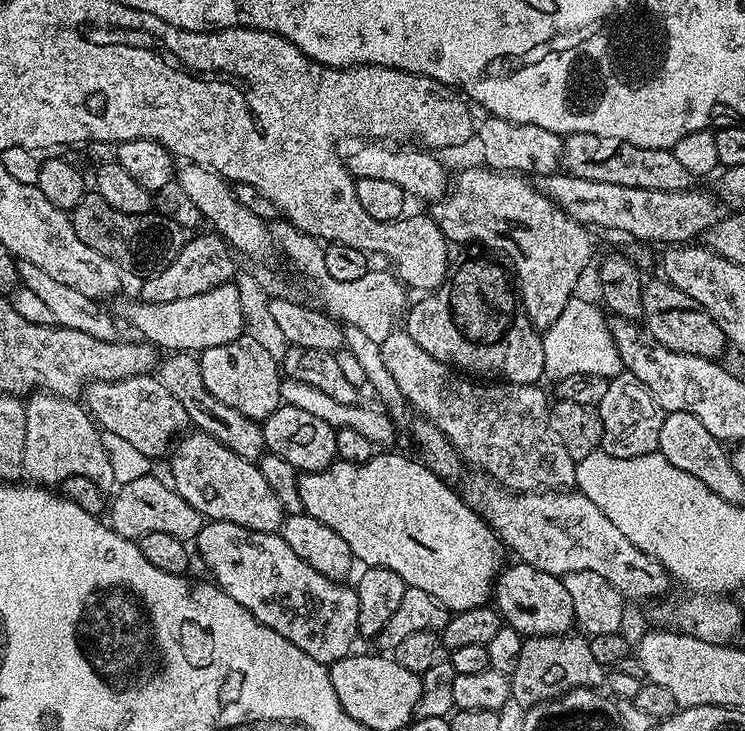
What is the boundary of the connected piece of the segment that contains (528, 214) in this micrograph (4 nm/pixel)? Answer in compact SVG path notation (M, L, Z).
M487 166L457 171L448 193L442 199L433 201L429 208L428 214L450 242L477 240L493 248L497 257L505 256L500 258L507 261L510 268L512 263L511 271L514 273L520 304L530 322L537 330L554 326L566 304L577 295L580 275L587 270L592 260L593 233L585 225L565 214L550 198L543 196L531 179L520 174L498 172Z

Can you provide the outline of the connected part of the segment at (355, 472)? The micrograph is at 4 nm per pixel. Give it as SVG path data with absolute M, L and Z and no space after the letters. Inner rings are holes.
M396 450L381 451L365 464L337 459L326 470L300 476L304 511L336 531L361 565L394 570L407 587L426 590L449 613L485 607L493 599L496 578L506 557L500 537L471 503L452 488L455 487L449 481L431 472L419 459L407 460Z

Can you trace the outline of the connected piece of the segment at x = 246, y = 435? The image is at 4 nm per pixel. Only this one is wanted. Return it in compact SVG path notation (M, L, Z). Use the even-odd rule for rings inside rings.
M176 350L165 355L158 365L158 379L174 398L178 398L178 403L182 405L182 410L186 410L189 421L199 431L205 432L210 438L214 438L226 450L234 450L238 458L246 458L253 462L259 461L265 455L264 429L257 421L246 418L234 406L226 406L226 402L218 402L210 390L206 390L206 382L202 382L200 373L200 362L195 355L184 350Z

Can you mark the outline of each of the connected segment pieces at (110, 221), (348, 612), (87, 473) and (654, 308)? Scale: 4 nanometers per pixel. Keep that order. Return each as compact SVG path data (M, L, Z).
M95 194L84 195L82 202L78 202L70 215L74 234L78 234L78 238L82 238L86 246L90 246L90 250L98 250L98 254L115 262L117 268L125 273L137 272L140 278L153 276L170 266L186 243L185 229L180 228L170 218L155 211L146 214L122 214Z
M208 520L196 535L195 547L212 571L211 579L217 588L254 614L262 626L282 634L286 642L294 642L310 658L331 666L353 651L352 643L358 640L360 631L355 587L318 574L314 566L306 566L286 546L283 535L246 530L225 520Z
M32 394L27 397L24 409L24 471L29 481L40 486L60 486L64 480L81 475L103 490L111 489L116 484L114 470L110 467L110 460L106 458L100 441L101 429L75 399L51 394Z
M663 278L652 281L649 279L645 283L642 310L644 311L643 327L646 329L647 335L657 344L666 346L675 352L707 360L720 358L724 348L726 349L726 341L718 322L714 322L714 318L710 318L710 314L704 308L689 306L686 303L686 297Z

